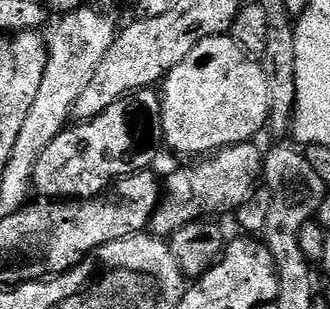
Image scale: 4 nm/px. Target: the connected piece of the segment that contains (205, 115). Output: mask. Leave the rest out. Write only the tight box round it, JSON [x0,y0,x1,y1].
[159,35,271,155]

